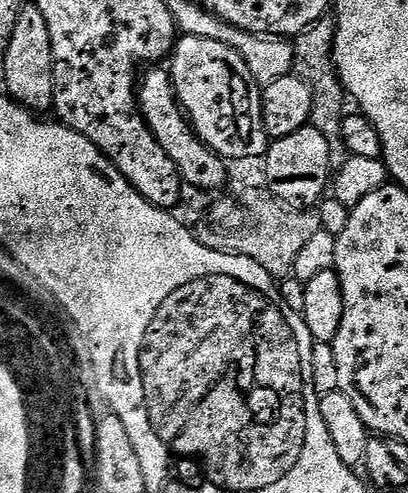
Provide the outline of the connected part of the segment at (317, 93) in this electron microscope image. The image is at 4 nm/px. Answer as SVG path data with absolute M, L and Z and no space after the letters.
M326 17L315 21L315 25L308 27L303 33L299 33L292 40L295 49L295 61L293 70L295 74L307 85L311 85L313 94L313 118L311 126L325 133L331 141L333 148L334 168L347 165L349 160L349 150L343 141L343 121L347 114L347 92L345 86L341 84L341 78L337 72L336 61L333 56L333 46L336 43L337 25L332 18Z

